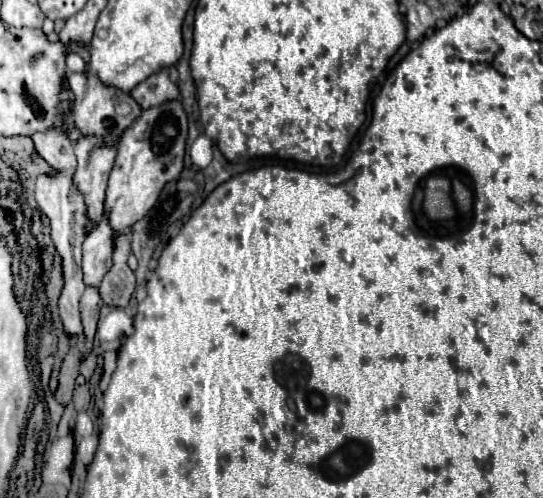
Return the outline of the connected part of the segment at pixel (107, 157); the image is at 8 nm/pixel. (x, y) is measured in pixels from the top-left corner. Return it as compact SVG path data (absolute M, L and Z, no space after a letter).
M82 137L76 143L76 157L78 169L74 173L74 183L86 199L88 217L96 225L104 213L106 185L116 159L116 149L104 149L100 137Z

